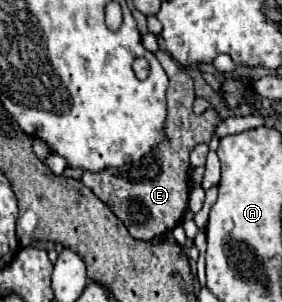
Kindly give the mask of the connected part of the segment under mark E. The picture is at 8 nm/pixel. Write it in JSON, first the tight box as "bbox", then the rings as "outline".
{"bbox":[81,51,213,241],"outline":[[[157,51],[155,57],[169,77],[167,119],[163,125],[165,139],[131,165],[123,165],[119,169],[111,167],[101,173],[85,171],[81,177],[83,185],[89,187],[125,223],[131,235],[143,241],[167,233],[181,221],[189,199],[189,153],[195,145],[209,143],[213,137],[213,109],[203,115],[193,113],[193,79],[167,51]]]}

